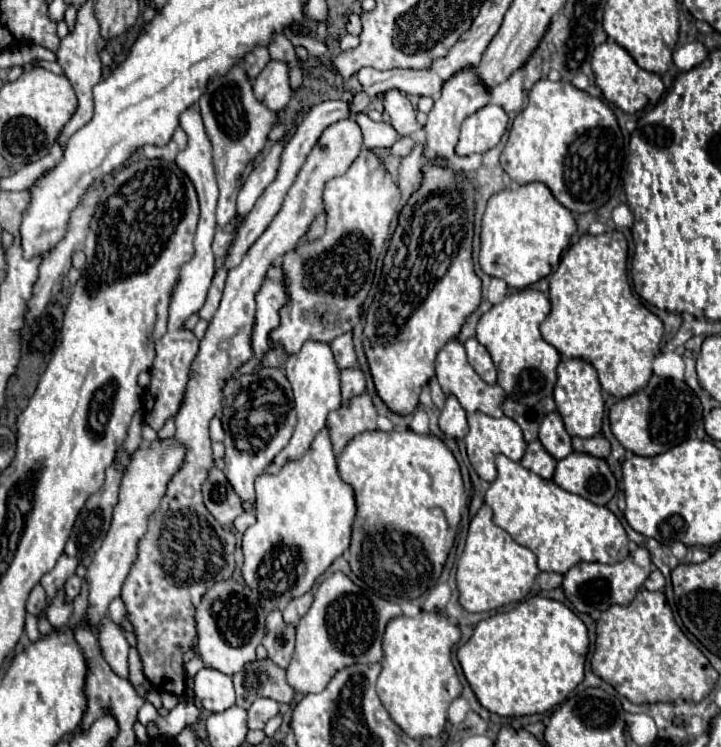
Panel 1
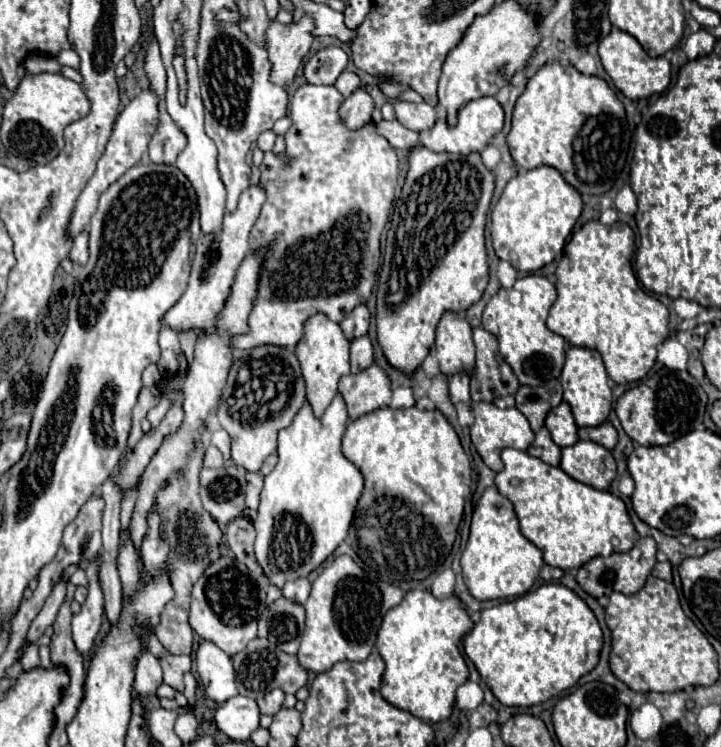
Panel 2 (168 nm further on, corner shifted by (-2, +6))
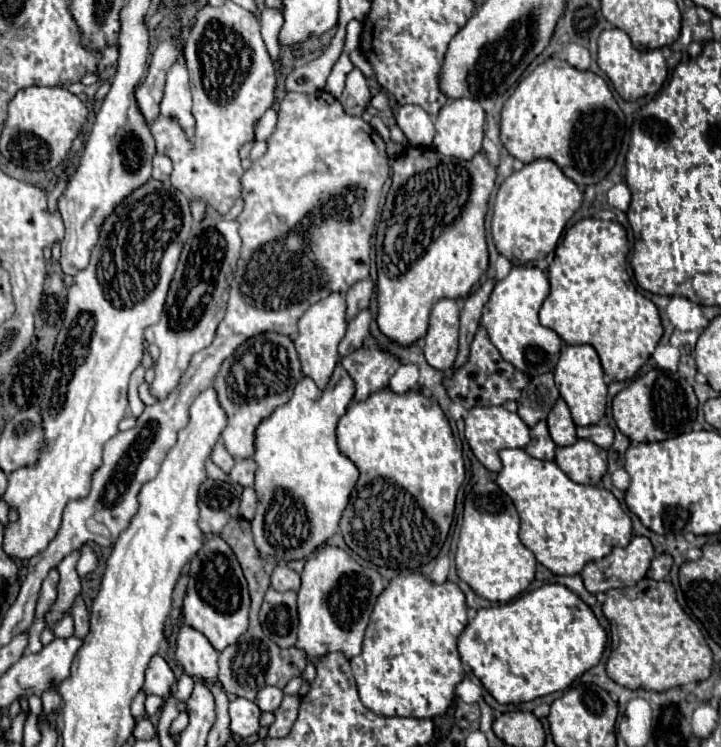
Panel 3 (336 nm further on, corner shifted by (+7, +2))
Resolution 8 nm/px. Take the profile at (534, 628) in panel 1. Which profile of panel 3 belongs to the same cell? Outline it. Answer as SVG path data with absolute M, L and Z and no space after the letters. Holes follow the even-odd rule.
M544 584L518 600L504 606L478 610L474 620L464 628L458 638L458 652L464 664L470 666L474 676L500 704L532 702L540 696L566 690L576 678L600 662L606 648L606 632L592 614L592 610L566 586Z

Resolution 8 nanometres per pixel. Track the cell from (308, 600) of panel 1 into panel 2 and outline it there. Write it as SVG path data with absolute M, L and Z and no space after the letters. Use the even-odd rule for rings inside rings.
M307 578L291 580L291 582L287 582L283 586L283 596L289 598L289 600L293 600L293 602L299 602L299 604L303 604L307 600L309 592L311 592L311 582Z

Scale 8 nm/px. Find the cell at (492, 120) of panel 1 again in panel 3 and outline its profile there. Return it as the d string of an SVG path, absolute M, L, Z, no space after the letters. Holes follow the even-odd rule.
M450 100L436 116L436 136L432 146L444 156L470 160L482 150L484 122L486 112L476 100Z

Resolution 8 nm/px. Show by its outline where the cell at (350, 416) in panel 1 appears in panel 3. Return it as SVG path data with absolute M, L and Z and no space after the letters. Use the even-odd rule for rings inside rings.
M360 348L350 356L342 358L342 366L354 380L356 384L354 400L360 402L366 400L366 396L386 388L390 378L398 370L400 362L386 352L380 352L378 348L374 352L366 352L364 348Z

